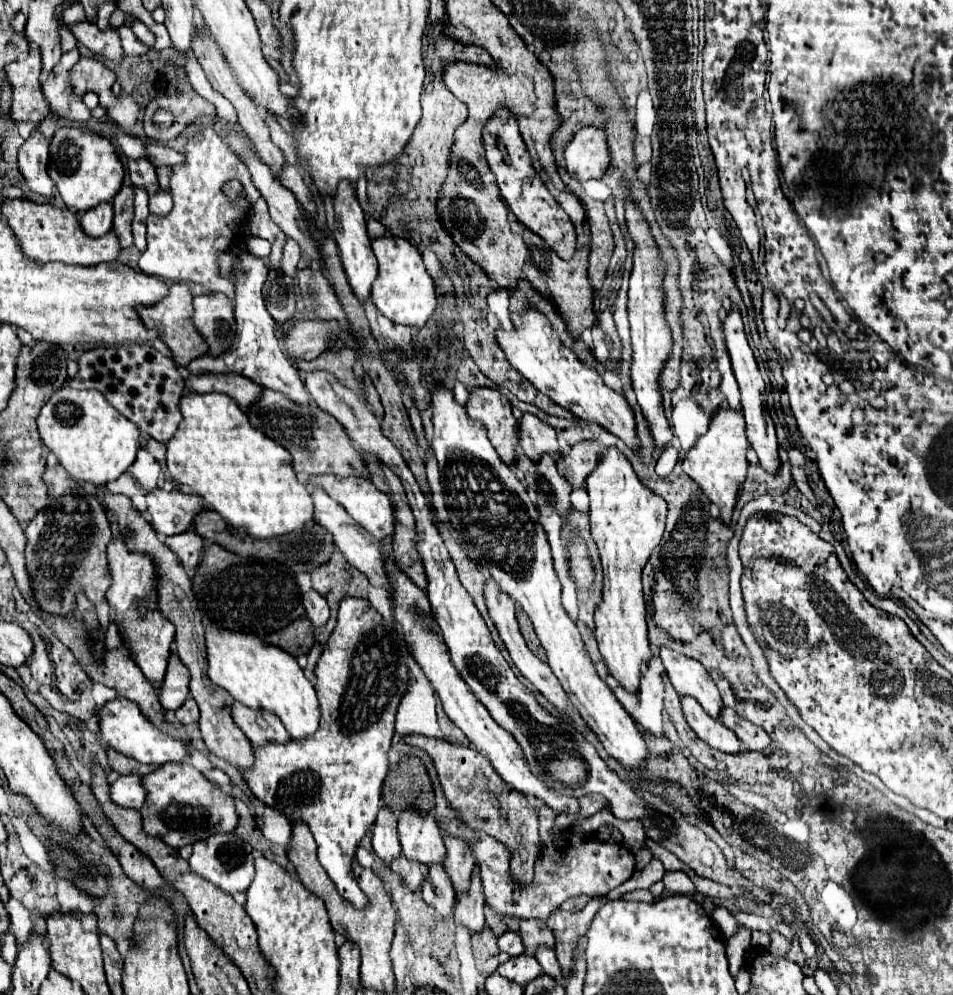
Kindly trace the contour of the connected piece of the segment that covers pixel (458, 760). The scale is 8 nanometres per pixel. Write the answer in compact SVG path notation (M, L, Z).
M408 735L406 743L420 747L434 759L446 799L452 803L454 809L460 811L462 821L474 831L488 833L502 841L512 851L510 871L514 879L518 879L520 885L530 883L534 875L534 861L540 853L540 837L536 811L528 805L526 797L520 797L522 793L510 789L488 763L488 759L482 753L472 751L470 747L456 747L448 741L438 741L426 735Z

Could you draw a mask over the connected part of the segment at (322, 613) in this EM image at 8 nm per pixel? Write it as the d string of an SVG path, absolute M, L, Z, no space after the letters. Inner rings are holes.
M314 589L304 593L304 609L306 609L306 617L314 623L314 627L322 627L330 617L330 609L328 609L326 599Z

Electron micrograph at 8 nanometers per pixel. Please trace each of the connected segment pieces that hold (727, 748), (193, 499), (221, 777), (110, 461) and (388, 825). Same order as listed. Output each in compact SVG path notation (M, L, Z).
M682 697L682 711L684 711L684 717L686 717L688 725L692 727L692 731L696 731L696 735L704 743L708 743L712 749L724 751L724 753L740 753L742 751L736 735L720 721L708 717L696 699Z
M154 489L146 495L152 527L160 537L178 535L192 527L194 517L204 511L204 503L196 493L182 493L178 489Z
M208 769L208 771L204 771L204 777L208 779L208 781L212 781L212 783L216 783L216 785L228 785L230 783L230 779L228 779L228 775L224 773L224 771L220 771L220 769Z
M58 389L40 409L36 421L42 443L58 457L62 467L76 481L106 485L108 481L118 479L134 463L140 447L140 429L94 389Z
M382 807L374 825L372 825L372 845L376 855L390 865L390 861L402 855L402 847L396 833L396 813L388 807Z

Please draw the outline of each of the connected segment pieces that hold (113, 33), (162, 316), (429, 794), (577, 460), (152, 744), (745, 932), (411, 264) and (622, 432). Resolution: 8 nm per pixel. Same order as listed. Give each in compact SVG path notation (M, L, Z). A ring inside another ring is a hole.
M82 21L82 23L72 23L64 25L84 47L88 47L96 57L102 57L104 61L122 61L122 45L120 45L120 35L118 29L98 29L96 25Z
M174 283L170 287L170 293L160 303L156 303L154 307L142 307L140 309L140 317L142 317L144 325L162 335L164 343L174 353L176 365L180 365L180 367L186 367L192 359L196 359L208 351L208 347L204 347L204 339L200 339L200 333L196 331L196 327L192 323L192 315L194 315L192 293L190 293L190 287L186 283Z
M400 757L400 763L386 775L382 801L392 809L418 807L422 813L430 813L436 805L434 789L420 757Z
M582 441L574 445L568 455L562 455L556 467L572 487L584 487L584 479L596 469L596 463L600 463L602 453L604 449L600 447L600 443Z
M112 699L108 703L104 703L100 709L98 709L98 739L102 745L122 753L122 755L128 755L132 759L136 759L138 763L154 763L154 765L164 765L168 761L174 761L174 763L180 763L188 757L188 747L162 733L158 727L154 727L138 709L138 705L130 699Z
M738 925L738 931L726 939L726 953L728 953L728 961L730 961L730 973L736 977L740 967L742 967L742 961L744 961L744 955L748 953L750 949L750 939L752 939L752 931L744 925Z
M394 235L372 239L372 251L378 259L378 277L376 283L372 283L370 297L378 311L392 323L424 327L436 309L436 287L424 267L420 251L408 239Z
M526 309L518 317L522 321L520 329L514 327L514 331L496 331L496 339L504 349L510 365L556 405L568 409L578 419L592 419L600 423L606 431L612 431L612 435L620 437L632 451L638 451L640 439L636 435L636 421L626 399L606 387L596 369L580 363L578 357L562 345L558 333L552 329L546 315L536 309Z

